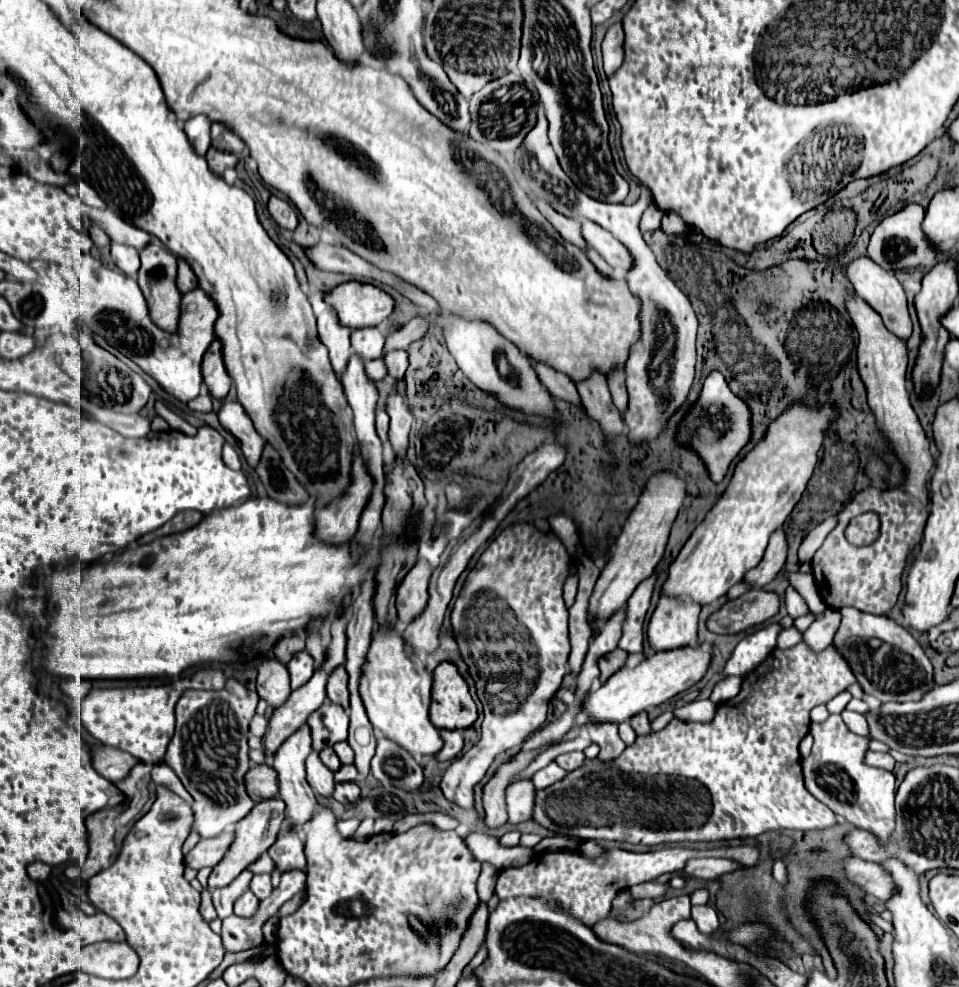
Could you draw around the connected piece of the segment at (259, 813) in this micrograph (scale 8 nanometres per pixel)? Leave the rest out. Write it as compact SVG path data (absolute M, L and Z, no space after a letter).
M269 798L267 802L257 802L253 806L253 810L235 824L235 844L231 844L231 848L227 850L227 856L223 856L223 860L219 864L215 864L215 868L211 870L209 888L215 890L215 888L223 888L223 886L231 884L231 880L239 872L243 872L265 850L269 850L271 844L277 840L277 832L279 832L283 820L285 820L285 804L281 798Z

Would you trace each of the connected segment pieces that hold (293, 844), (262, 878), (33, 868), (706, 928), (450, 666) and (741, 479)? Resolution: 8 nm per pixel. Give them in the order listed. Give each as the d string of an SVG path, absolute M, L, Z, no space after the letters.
M285 828L282 836L269 850L269 854L275 860L279 872L287 872L293 868L305 868L304 845L297 835L297 830Z
M267 873L257 874L251 880L251 892L257 896L259 900L267 898L272 891L270 885L270 875Z
M33 862L33 864L27 868L27 872L29 872L29 876L31 876L33 880L43 882L43 880L47 880L47 878L49 878L51 866L47 866L47 864L43 864L43 862Z
M693 906L691 918L695 920L699 932L709 936L719 930L719 918L717 912L711 906Z
M441 662L433 672L429 718L439 730L465 730L477 720L477 706L453 662Z
M797 400L769 424L763 440L737 462L725 492L671 564L669 578L663 584L667 596L709 604L727 594L733 584L743 580L747 570L759 564L771 532L783 526L793 506L801 500L817 464L823 432L831 426L831 420L835 420L831 408L807 408Z

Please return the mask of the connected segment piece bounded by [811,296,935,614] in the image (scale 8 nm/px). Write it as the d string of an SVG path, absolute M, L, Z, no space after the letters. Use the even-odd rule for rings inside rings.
M849 296L847 298L847 310L851 314L851 320L859 332L859 348L857 348L857 364L859 364L859 374L867 386L867 400L869 400L869 408L873 410L875 418L877 418L877 426L881 430L881 434L885 436L887 444L891 446L891 450L895 452L895 458L901 462L903 470L905 470L905 476L903 476L903 484L899 488L891 488L891 492L879 492L877 488L865 488L861 492L857 492L853 496L853 500L837 514L837 526L829 532L829 536L825 538L823 546L815 552L813 560L811 560L811 572L813 572L813 578L815 578L815 584L817 584L817 590L821 594L821 598L825 600L825 604L829 608L843 608L843 606L853 606L861 612L869 612L869 614L887 614L895 604L897 604L897 598L901 594L901 576L903 576L903 570L905 570L905 564L907 564L907 556L911 552L913 546L917 546L923 538L923 528L925 528L925 522L929 518L929 490L927 490L927 484L929 484L929 478L933 474L933 468L935 468L935 458L931 456L929 452L929 438L925 436L919 420L917 420L917 414L909 402L909 392L907 392L907 364L909 364L909 358L907 358L907 346L905 346L905 340L897 338L895 334L891 334L883 322L881 322L881 316L877 316L873 312L873 308L859 296ZM863 512L877 512L879 518L881 518L881 536L869 544L869 546L853 546L845 540L843 536L843 530L845 526L849 524L851 518L863 514Z

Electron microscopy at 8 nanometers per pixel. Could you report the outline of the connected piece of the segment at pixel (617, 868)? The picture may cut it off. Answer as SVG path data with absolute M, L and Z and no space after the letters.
M739 846L739 848L721 848L721 850L687 850L687 848L665 848L653 850L645 854L633 854L627 850L611 850L607 858L591 860L581 854L573 852L541 852L535 858L519 868L505 868L497 878L495 892L499 898L513 898L513 896L543 896L553 898L561 906L565 906L575 918L579 918L585 926L593 926L597 920L607 918L611 912L611 902L619 890L631 888L635 884L657 880L659 876L675 874L677 870L685 868L689 858L729 858L745 866L753 866L759 862L759 852L755 846Z

